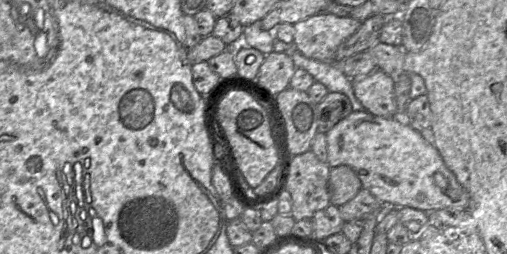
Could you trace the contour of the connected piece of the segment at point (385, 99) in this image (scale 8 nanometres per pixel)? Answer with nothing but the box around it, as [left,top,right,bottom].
[352,69,403,118]

